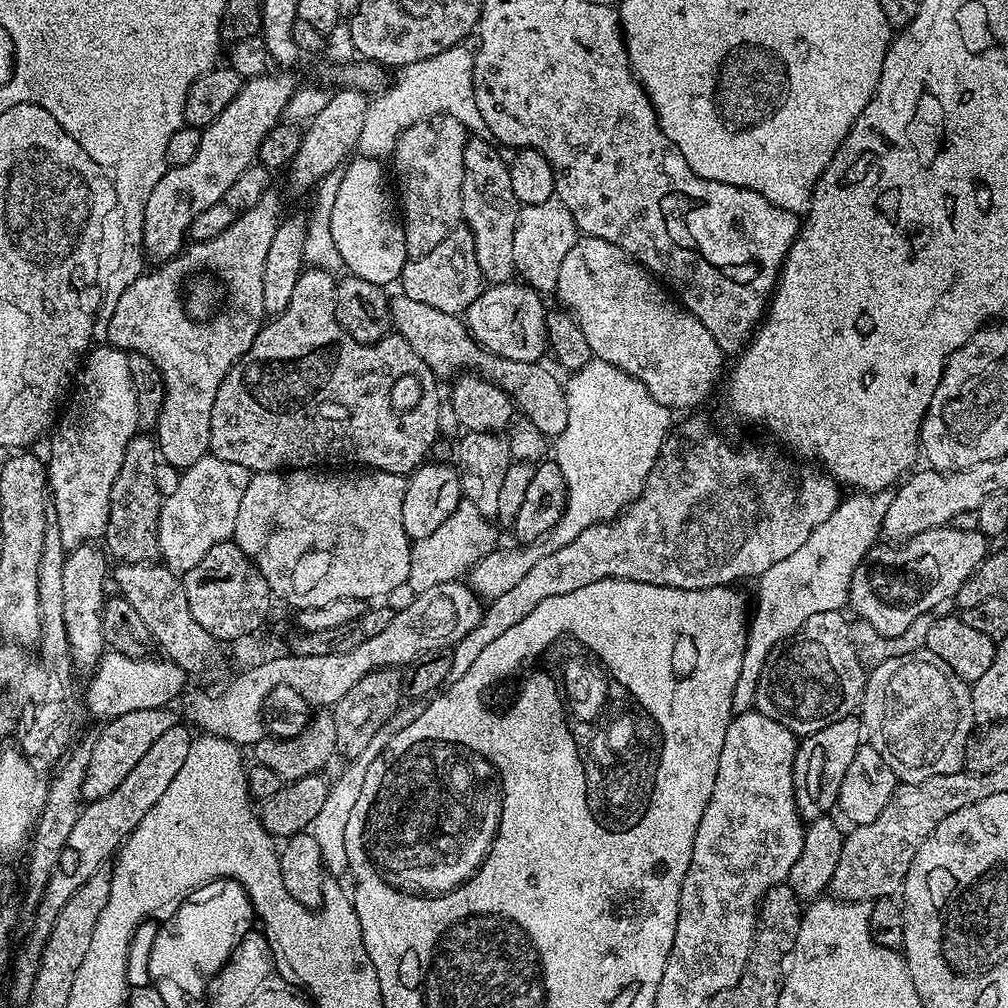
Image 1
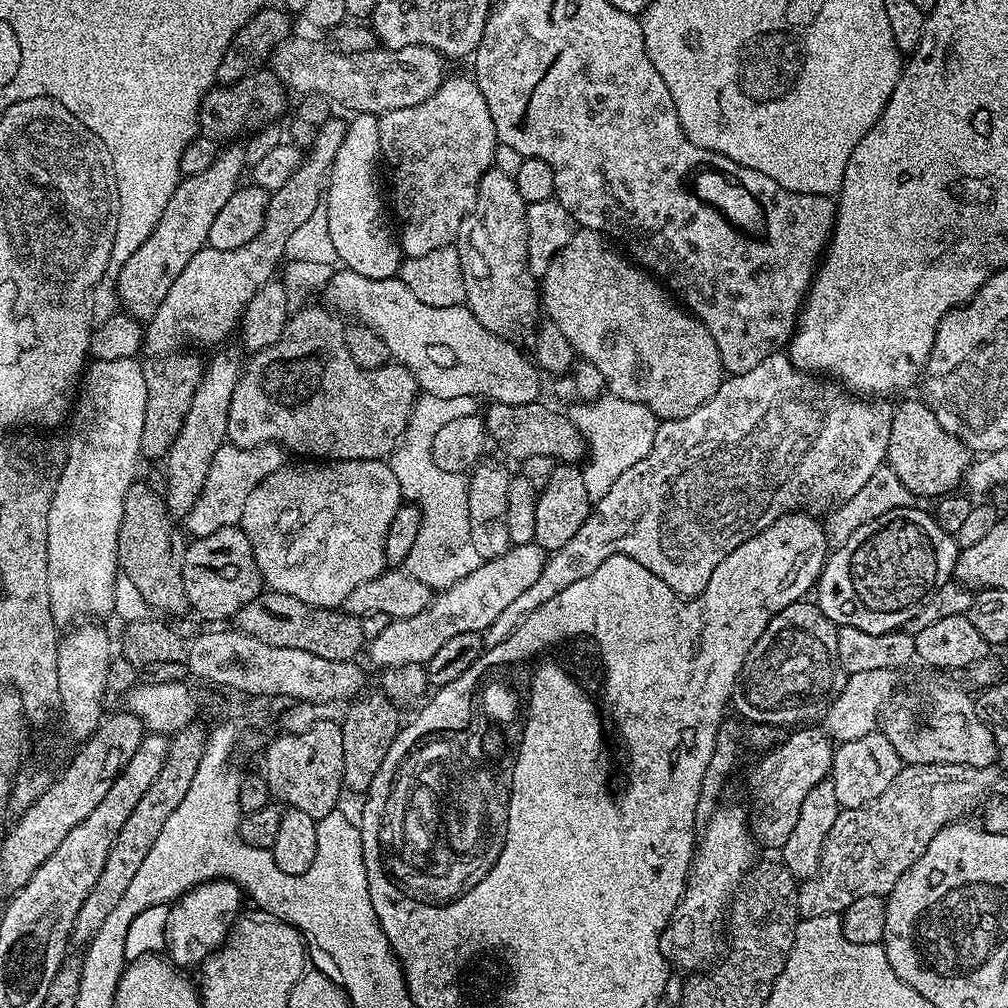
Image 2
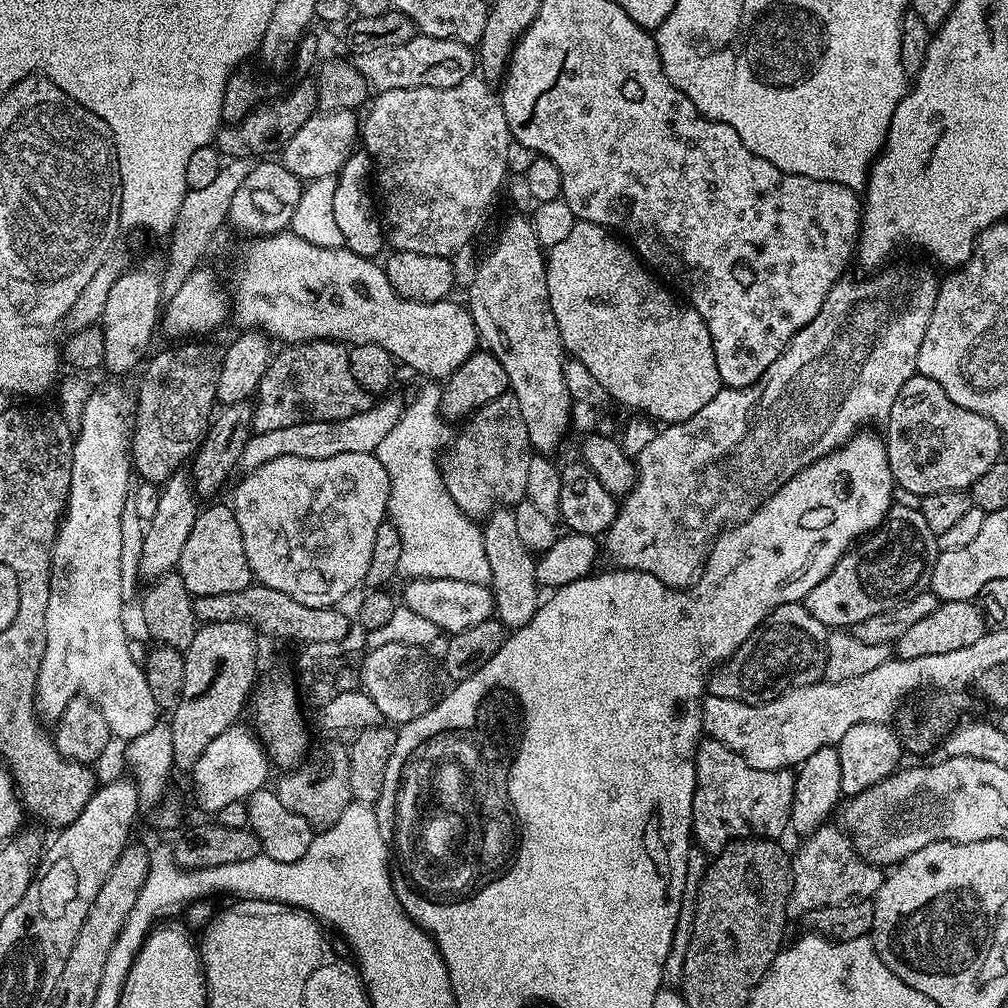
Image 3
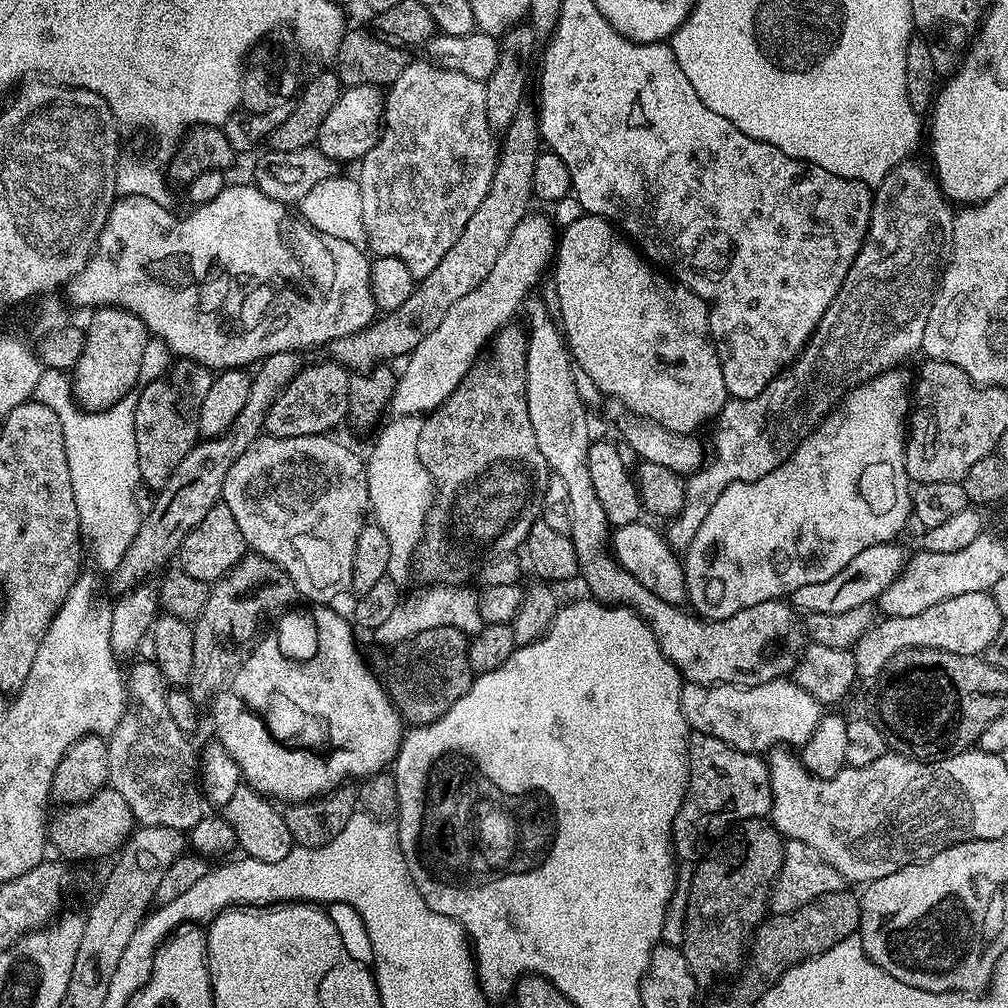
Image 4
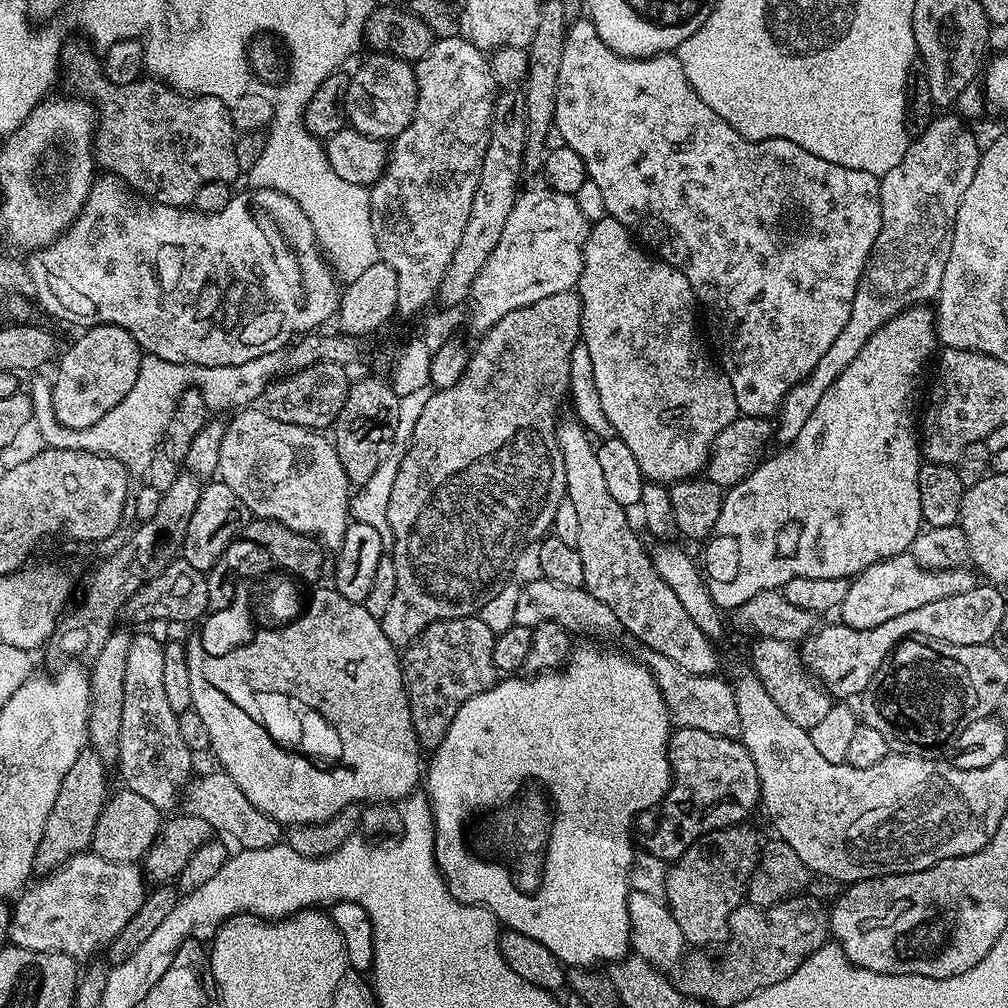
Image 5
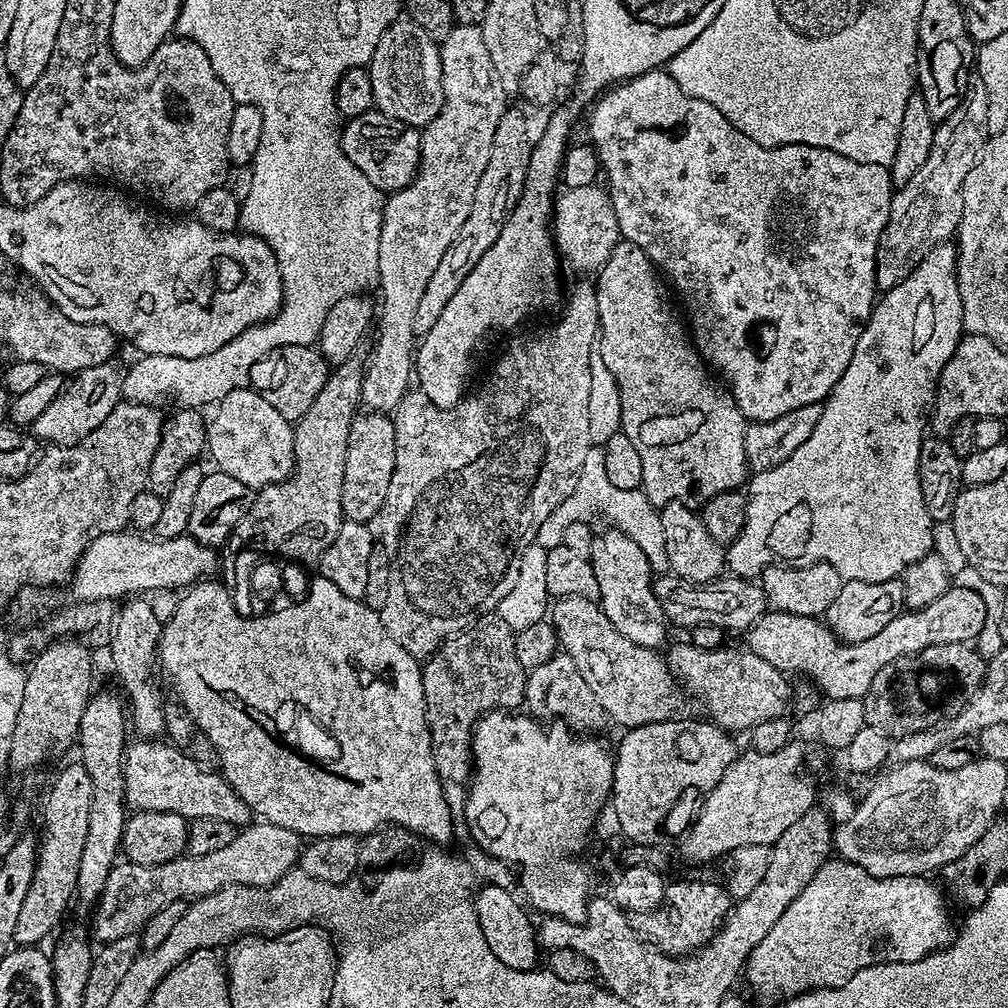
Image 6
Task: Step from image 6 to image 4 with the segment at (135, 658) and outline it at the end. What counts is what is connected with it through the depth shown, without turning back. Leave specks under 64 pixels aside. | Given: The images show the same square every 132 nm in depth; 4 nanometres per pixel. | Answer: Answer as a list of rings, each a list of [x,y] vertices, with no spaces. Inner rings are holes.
[[[141,659],[130,668],[128,682],[128,710],[118,722],[111,736],[107,737],[108,753],[110,754],[110,770],[108,784],[122,798],[126,798],[126,806],[130,806],[133,821],[137,825],[153,828],[162,826],[182,833],[191,832],[206,814],[206,800],[201,793],[198,780],[198,752],[192,749],[189,733],[178,730],[174,718],[170,718],[170,710],[166,707],[166,698],[170,688],[164,681],[162,670],[151,660]]]

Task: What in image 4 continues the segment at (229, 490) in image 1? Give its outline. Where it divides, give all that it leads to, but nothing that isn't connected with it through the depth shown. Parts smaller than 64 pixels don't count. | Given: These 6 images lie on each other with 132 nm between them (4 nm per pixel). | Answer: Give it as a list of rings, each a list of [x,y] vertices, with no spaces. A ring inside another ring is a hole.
[[[529,214],[520,219],[518,226],[514,226],[514,234],[510,234],[510,242],[506,242],[506,250],[502,250],[502,254],[498,254],[498,262],[494,262],[494,270],[490,270],[490,274],[486,274],[486,282],[482,282],[482,286],[470,290],[470,294],[466,294],[466,298],[460,299],[452,307],[450,314],[446,314],[446,318],[442,318],[440,325],[431,334],[426,334],[426,338],[422,338],[422,342],[418,342],[416,349],[403,361],[404,369],[399,369],[396,388],[392,392],[390,412],[393,417],[423,417],[425,414],[435,412],[440,405],[445,404],[451,398],[454,390],[459,384],[464,383],[464,377],[472,370],[477,361],[476,355],[480,350],[482,352],[496,333],[511,321],[508,319],[515,314],[519,306],[521,309],[521,306],[529,299],[528,291],[539,282],[540,275],[547,268],[549,271],[556,255],[557,243],[557,225],[547,215],[544,217]]]

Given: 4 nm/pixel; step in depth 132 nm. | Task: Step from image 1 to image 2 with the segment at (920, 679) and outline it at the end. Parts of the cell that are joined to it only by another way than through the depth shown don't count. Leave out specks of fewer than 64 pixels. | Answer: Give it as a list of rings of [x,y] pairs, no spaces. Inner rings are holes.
[[[952,684],[912,688],[904,697],[893,695],[882,713],[882,731],[904,764],[965,764],[990,768],[997,763],[998,749],[992,731],[978,718],[973,697]]]

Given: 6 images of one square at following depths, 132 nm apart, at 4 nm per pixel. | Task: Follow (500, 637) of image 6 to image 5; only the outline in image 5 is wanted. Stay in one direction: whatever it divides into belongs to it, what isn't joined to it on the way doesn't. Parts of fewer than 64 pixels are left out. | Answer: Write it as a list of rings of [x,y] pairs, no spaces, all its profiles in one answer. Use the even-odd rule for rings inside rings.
[[[479,615],[463,616],[439,620],[426,626],[420,637],[403,649],[400,668],[404,671],[410,718],[414,722],[414,734],[421,749],[435,750],[442,742],[450,722],[454,722],[454,714],[458,714],[463,704],[496,685],[496,637],[497,633],[492,632]]]

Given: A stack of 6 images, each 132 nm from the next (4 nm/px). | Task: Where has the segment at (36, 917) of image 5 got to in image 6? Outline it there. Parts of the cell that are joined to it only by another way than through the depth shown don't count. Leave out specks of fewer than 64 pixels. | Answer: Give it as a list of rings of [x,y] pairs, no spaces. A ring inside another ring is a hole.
[[[253,822],[241,827],[236,833],[234,842],[211,854],[197,856],[182,855],[165,864],[133,864],[131,862],[117,863],[110,870],[110,878],[106,878],[106,886],[100,899],[94,905],[96,913],[92,916],[92,932],[100,944],[109,944],[118,938],[137,935],[143,929],[146,921],[154,918],[158,910],[166,910],[170,902],[187,900],[189,902],[214,894],[226,886],[250,886],[251,888],[269,888],[276,884],[292,868],[297,867],[302,851],[302,838],[294,830],[286,830],[286,826],[274,826],[267,822]]]

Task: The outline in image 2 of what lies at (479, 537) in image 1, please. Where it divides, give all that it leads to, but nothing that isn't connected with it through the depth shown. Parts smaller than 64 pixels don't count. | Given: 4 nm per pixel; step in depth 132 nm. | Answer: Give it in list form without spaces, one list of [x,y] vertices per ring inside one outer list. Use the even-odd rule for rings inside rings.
[[[421,393],[417,397],[414,410],[411,411],[410,422],[407,423],[407,430],[403,438],[388,458],[391,470],[399,482],[401,497],[409,503],[417,504],[422,513],[422,524],[419,526],[417,541],[414,542],[413,549],[404,560],[403,569],[409,576],[417,578],[433,590],[449,588],[454,582],[472,574],[482,563],[478,550],[475,549],[470,537],[468,479],[463,473],[445,472],[439,468],[434,462],[431,450],[436,432],[455,418],[478,414],[480,410],[478,406],[480,406],[479,399],[470,395],[457,398],[437,398],[428,393]]]

